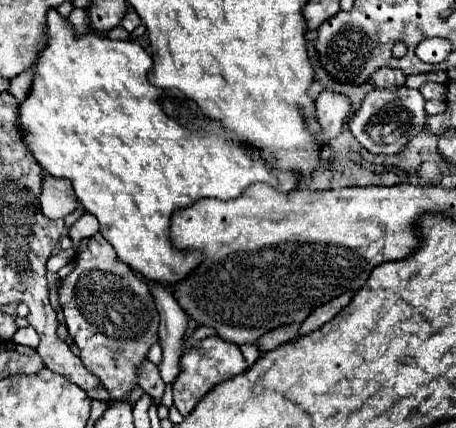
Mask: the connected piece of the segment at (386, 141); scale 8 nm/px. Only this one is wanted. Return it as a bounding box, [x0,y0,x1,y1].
[348,87,426,155]

